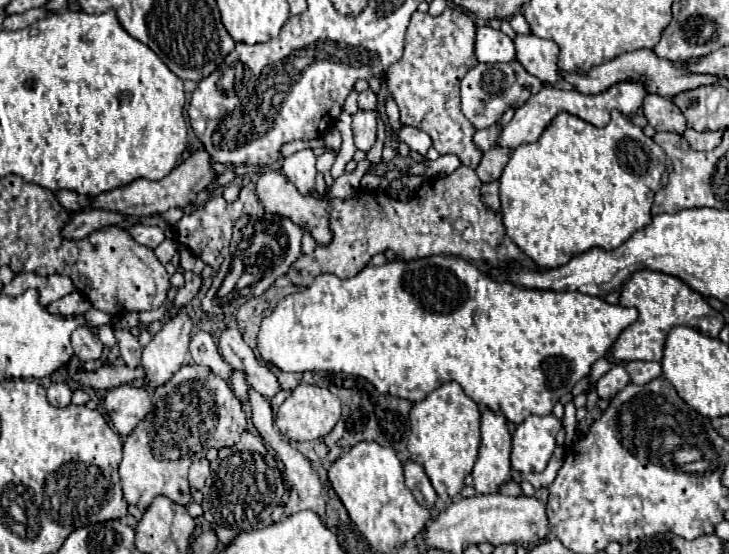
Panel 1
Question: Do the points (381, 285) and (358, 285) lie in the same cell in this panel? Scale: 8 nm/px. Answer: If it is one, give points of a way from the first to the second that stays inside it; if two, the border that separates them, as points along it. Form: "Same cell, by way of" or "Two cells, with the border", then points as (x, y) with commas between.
Same cell, by way of (366, 279)

